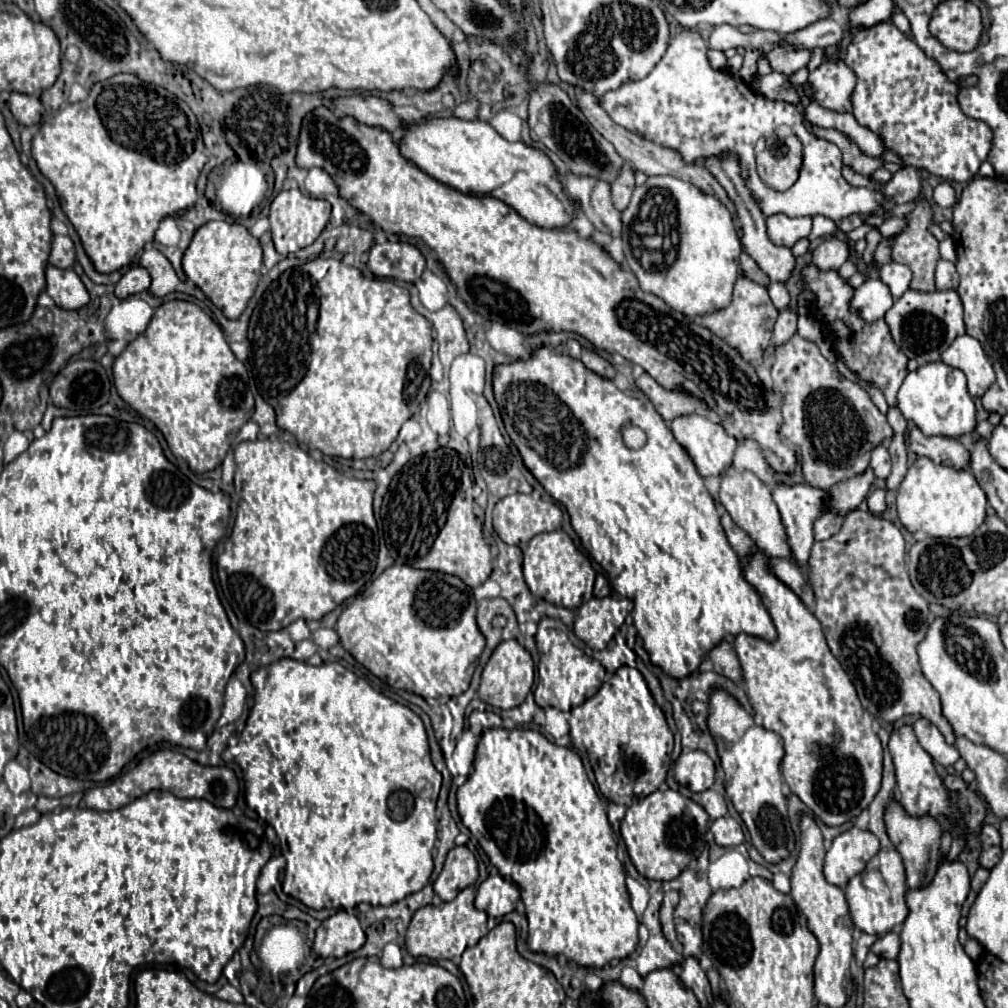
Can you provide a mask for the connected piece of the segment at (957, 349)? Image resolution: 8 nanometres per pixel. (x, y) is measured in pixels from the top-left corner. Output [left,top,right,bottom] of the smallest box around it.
[942,335,994,397]

